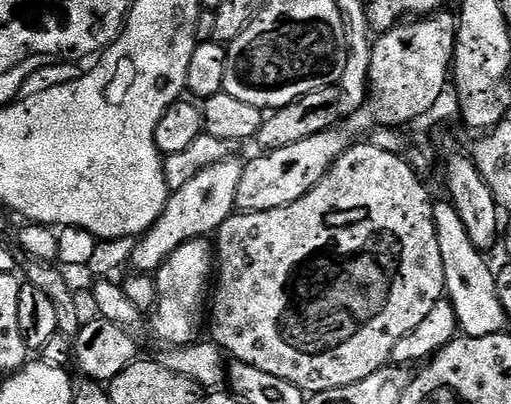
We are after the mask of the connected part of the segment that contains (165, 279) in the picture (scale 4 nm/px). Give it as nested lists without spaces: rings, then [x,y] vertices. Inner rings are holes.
[[[198,239],[183,243],[171,255],[155,276],[157,279],[157,303],[152,310],[153,333],[166,346],[187,345],[194,340],[197,316],[201,313],[201,300],[206,300],[211,278],[215,273],[215,249],[208,240]],[[209,285],[209,286],[208,286]],[[205,288],[206,293],[205,293]]]

